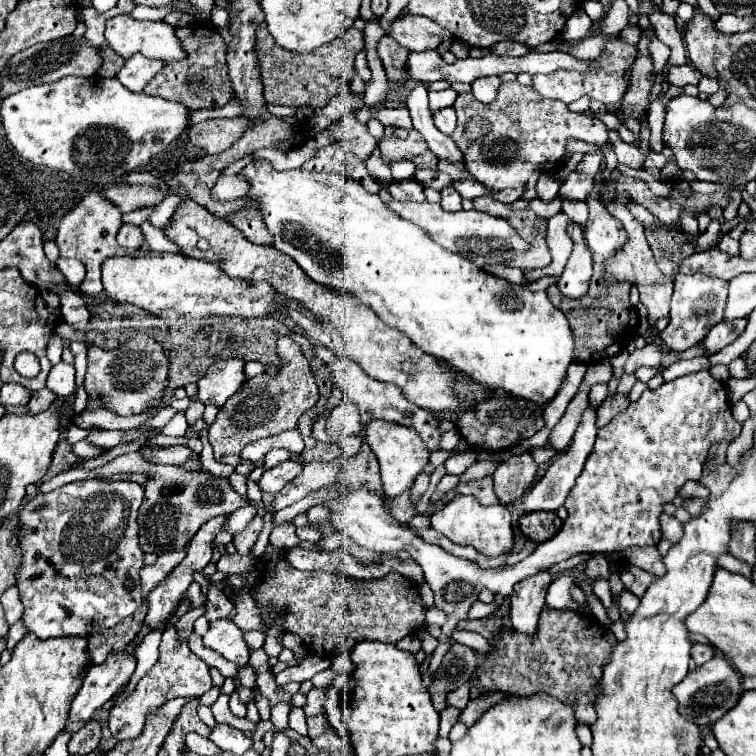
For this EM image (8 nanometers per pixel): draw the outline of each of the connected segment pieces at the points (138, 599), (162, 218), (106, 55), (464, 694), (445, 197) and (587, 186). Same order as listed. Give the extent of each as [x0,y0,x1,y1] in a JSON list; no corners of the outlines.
[[18,478,144,638],[148,194,186,229],[98,46,124,78],[446,684,470,710],[440,186,462,212],[560,172,594,200]]

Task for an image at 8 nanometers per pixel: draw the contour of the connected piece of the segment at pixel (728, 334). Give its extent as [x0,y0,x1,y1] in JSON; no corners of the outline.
[704,318,748,354]

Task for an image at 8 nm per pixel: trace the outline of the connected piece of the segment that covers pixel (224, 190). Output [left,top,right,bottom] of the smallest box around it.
[212,172,248,200]

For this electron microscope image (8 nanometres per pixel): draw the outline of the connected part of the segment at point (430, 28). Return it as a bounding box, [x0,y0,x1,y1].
[390,14,454,52]

